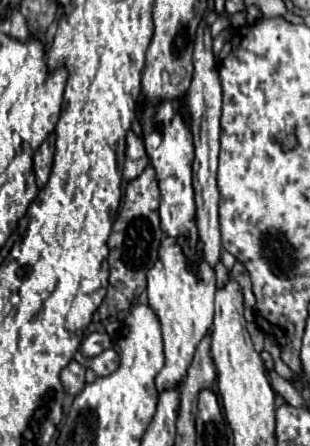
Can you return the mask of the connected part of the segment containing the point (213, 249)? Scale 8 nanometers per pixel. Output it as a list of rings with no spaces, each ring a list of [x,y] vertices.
[[[202,21],[198,27],[196,47],[194,47],[194,77],[192,85],[186,93],[186,109],[190,113],[190,129],[194,135],[194,193],[196,193],[196,223],[200,231],[200,239],[204,243],[204,257],[214,267],[220,259],[222,243],[220,243],[220,227],[218,227],[218,187],[216,187],[216,167],[218,167],[218,135],[220,135],[220,115],[222,115],[222,87],[216,71],[216,61],[212,53],[212,37],[208,25]]]

